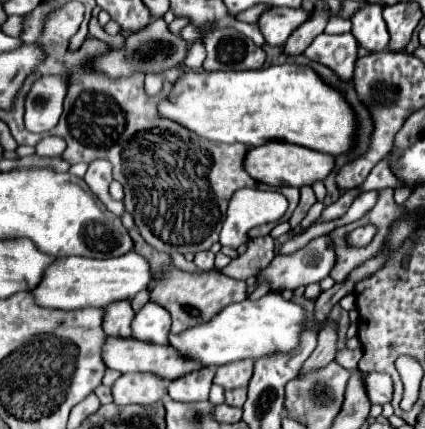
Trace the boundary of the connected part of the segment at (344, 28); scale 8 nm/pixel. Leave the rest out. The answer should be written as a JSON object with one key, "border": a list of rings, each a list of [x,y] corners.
{"border":[[[331,16],[327,22],[327,28],[325,28],[325,32],[329,32],[329,34],[341,34],[341,32],[349,32],[349,30],[351,30],[351,22],[337,18],[337,16]]]}

